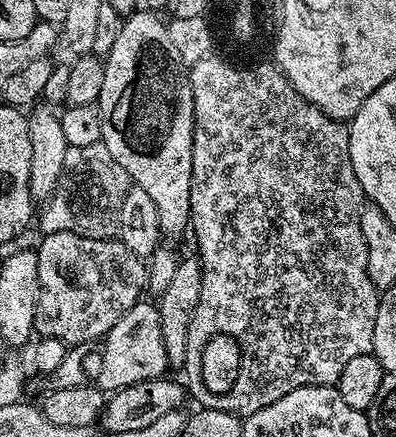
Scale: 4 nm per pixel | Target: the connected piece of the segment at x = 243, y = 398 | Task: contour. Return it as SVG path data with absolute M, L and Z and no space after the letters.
M207 57L205 59L196 60L189 64L188 74L190 84L192 85L192 93L194 94L194 136L192 137L192 205L190 206L190 227L192 235L198 238L197 258L202 265L202 290L210 293L215 291L218 294L218 327L217 334L231 335L233 339L240 345L240 353L242 354L242 364L240 365L240 377L236 377L236 385L232 385L232 389L228 389L228 393L208 393L208 389L204 389L201 385L191 386L188 391L189 398L195 399L198 405L211 411L227 411L239 417L245 417L256 413L260 409L264 409L268 405L272 405L272 401L280 401L280 397L284 397L288 393L292 393L301 387L324 387L327 385L337 384L340 373L344 373L344 365L348 365L348 361L353 361L355 357L371 354L374 350L372 345L372 333L376 329L376 313L378 312L378 301L380 298L379 288L372 285L372 277L368 273L368 245L364 245L364 233L360 230L360 209L364 202L362 194L362 186L360 181L356 181L356 173L352 169L352 157L350 156L350 128L343 120L328 117L316 105L312 105L308 100L302 99L300 93L296 93L296 89L288 80L283 77L282 72L278 70L273 62L267 61L259 67L233 67L230 63L225 63L222 59L214 59L215 57Z

